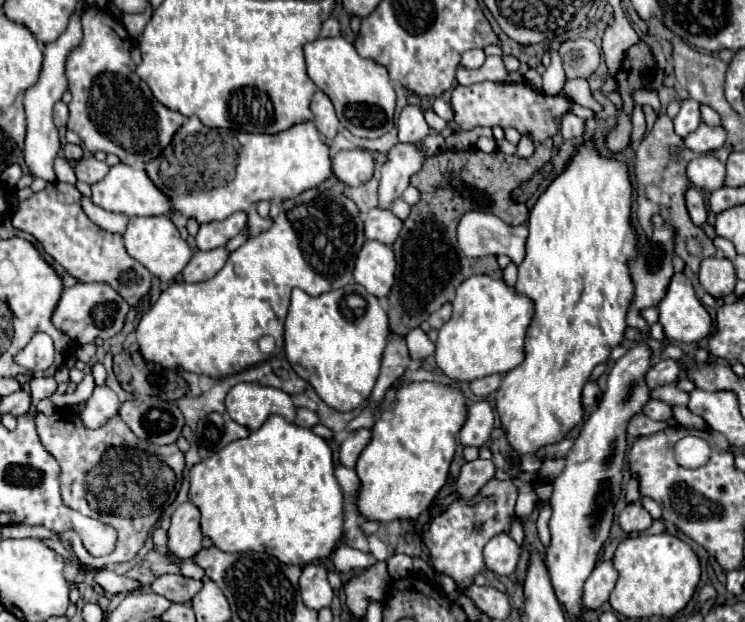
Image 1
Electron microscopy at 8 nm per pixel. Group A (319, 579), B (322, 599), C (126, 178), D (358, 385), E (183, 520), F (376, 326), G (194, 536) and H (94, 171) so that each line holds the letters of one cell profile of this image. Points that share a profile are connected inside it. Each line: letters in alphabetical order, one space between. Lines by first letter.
A B
C
D F
E G
H

